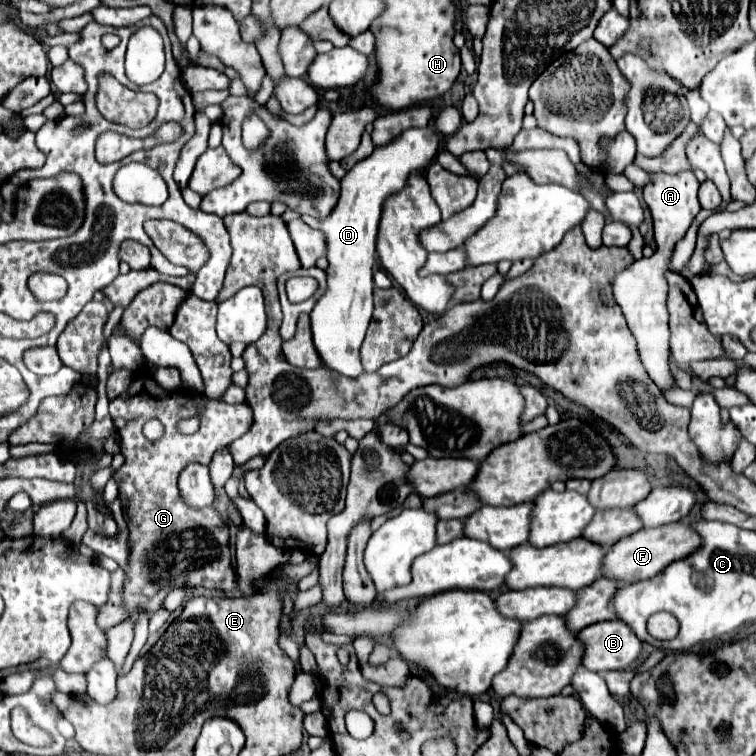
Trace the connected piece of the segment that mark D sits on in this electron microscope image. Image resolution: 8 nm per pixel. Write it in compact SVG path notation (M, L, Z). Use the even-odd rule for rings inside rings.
M428 125L422 129L406 129L390 143L380 145L374 153L362 161L358 161L346 177L340 181L340 201L334 207L334 213L326 217L326 221L308 221L304 215L302 219L314 227L322 229L328 241L328 291L316 303L312 317L312 337L314 345L320 351L320 359L324 367L334 369L346 377L360 377L362 363L360 363L360 345L366 335L370 317L372 317L372 273L376 265L376 237L378 225L382 217L384 201L390 195L396 195L404 189L412 171L424 171L430 161L436 157L440 147L438 131Z

